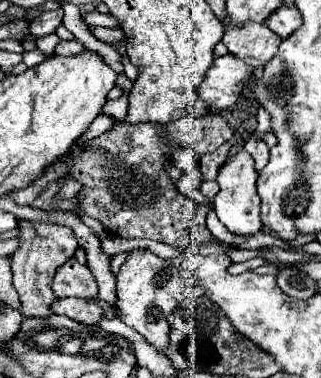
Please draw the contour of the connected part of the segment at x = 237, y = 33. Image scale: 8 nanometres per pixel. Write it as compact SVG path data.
M247 23L247 27L235 27L235 31L225 31L225 35L223 35L223 39L221 39L223 43L225 43L225 47L229 49L229 53L231 55L235 55L235 57L239 57L239 59L243 59L247 65L251 65L251 67L263 67L273 55L275 55L275 51L277 51L277 47L279 47L279 43L283 41L283 39L279 39L279 35L275 35L267 25L259 25L259 23Z

